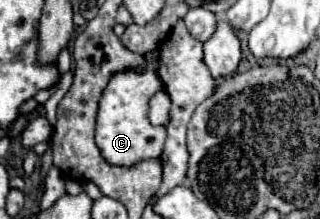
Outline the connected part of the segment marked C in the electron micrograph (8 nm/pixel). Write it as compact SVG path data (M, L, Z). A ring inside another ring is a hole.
M159 48L147 52L143 58L143 70L129 68L113 74L99 100L95 142L101 156L113 166L135 166L141 160L159 160L167 138L165 126L153 126L149 122L149 100L155 92L163 90L159 76Z

